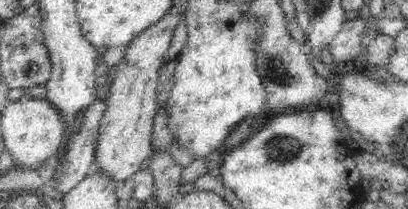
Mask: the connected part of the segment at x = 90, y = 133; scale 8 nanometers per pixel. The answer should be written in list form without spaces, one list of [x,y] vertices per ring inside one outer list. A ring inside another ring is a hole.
[[[97,100],[84,111],[80,130],[73,135],[64,159],[54,172],[52,187],[55,191],[69,193],[83,177],[95,171],[95,148],[100,121],[107,107],[106,100]]]

